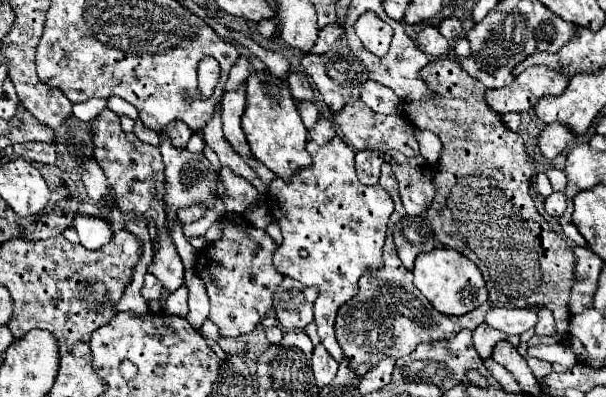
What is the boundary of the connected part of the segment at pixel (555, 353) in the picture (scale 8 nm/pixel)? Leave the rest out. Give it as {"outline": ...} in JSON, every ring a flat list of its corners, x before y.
{"outline":[[544,345,544,347,530,347,530,355,536,359,546,359,550,363,560,363,564,367,576,365,576,355,566,345]]}

